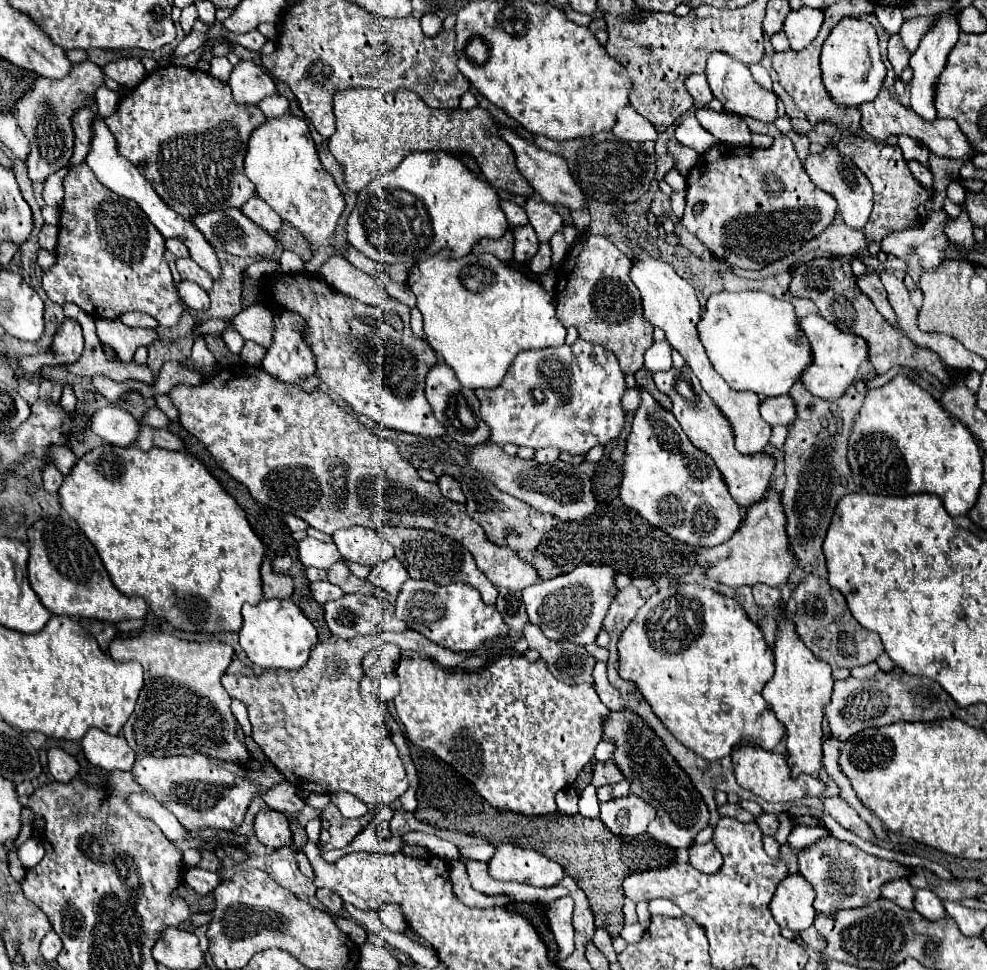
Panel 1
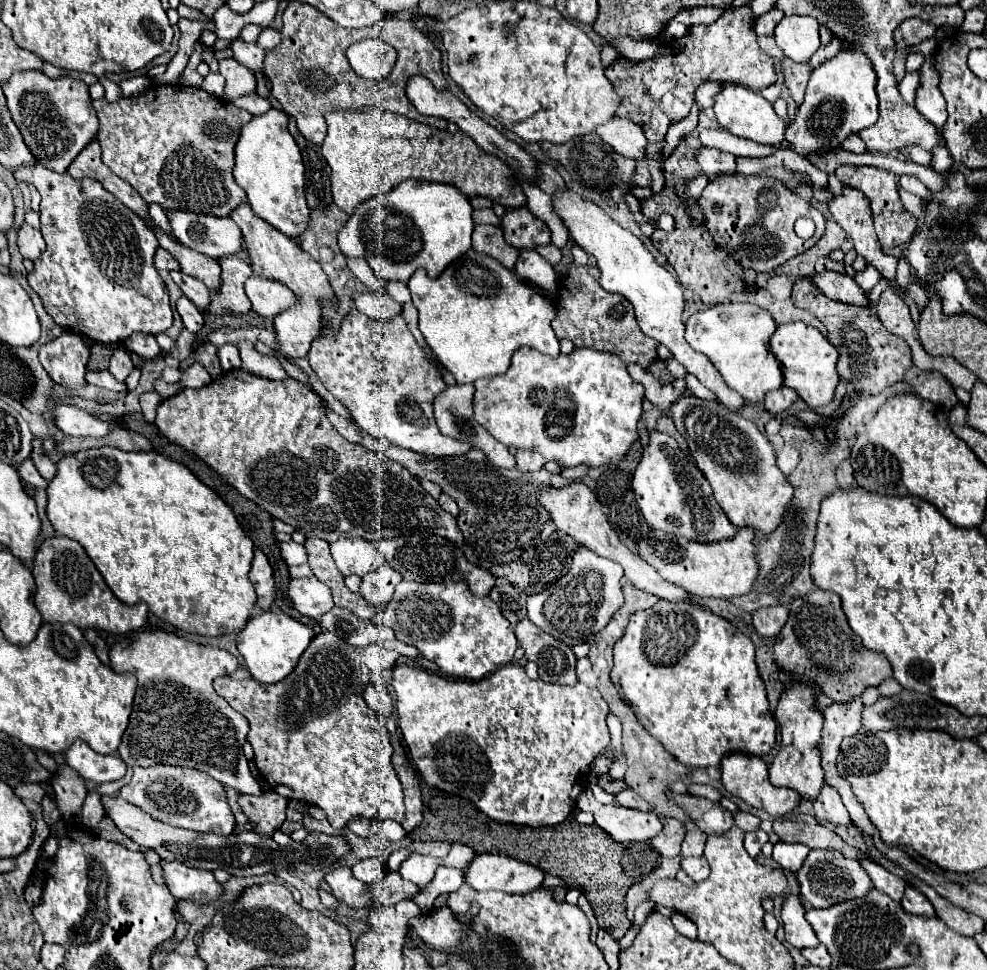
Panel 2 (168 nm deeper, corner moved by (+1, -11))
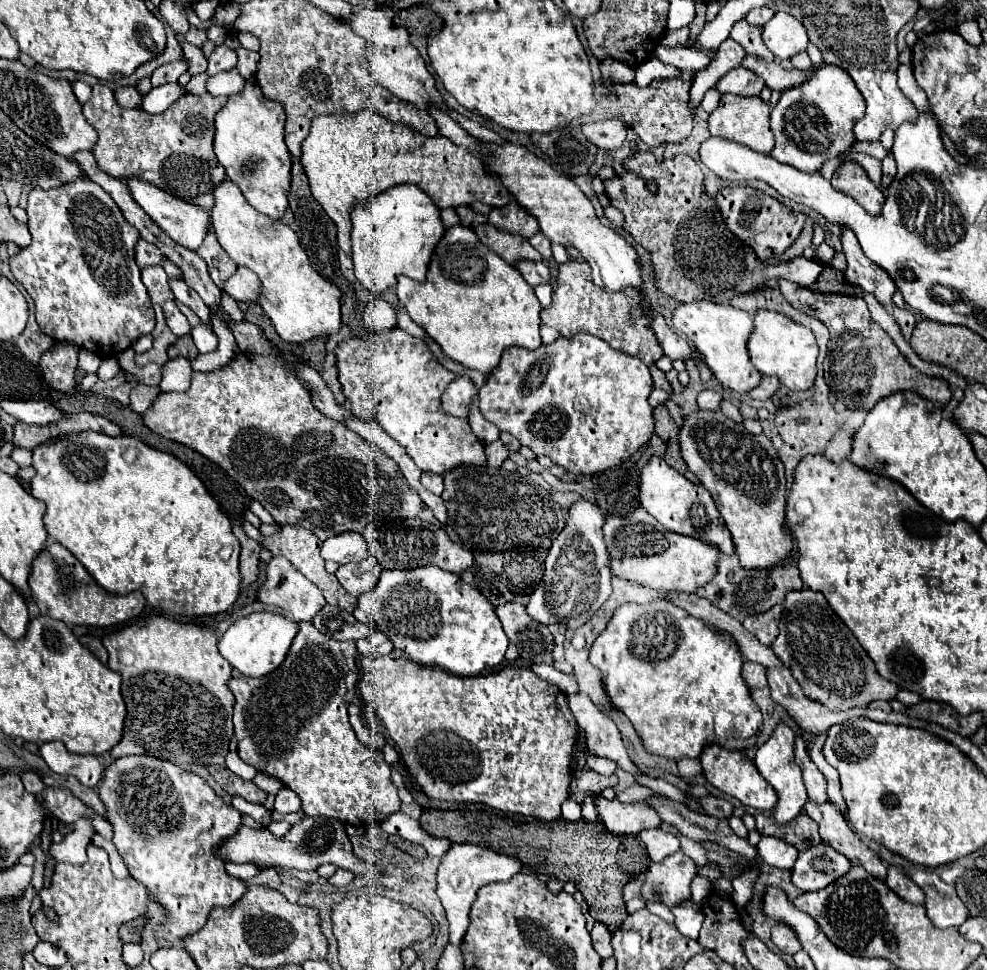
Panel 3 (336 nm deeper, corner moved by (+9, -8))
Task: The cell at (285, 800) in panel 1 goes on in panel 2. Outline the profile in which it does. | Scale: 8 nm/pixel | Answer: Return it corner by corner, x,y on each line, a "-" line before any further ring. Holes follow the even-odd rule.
142,631
138,635
130,635
126,641
120,641
110,649
110,667
118,673
130,671
138,679
130,725
122,737
122,745
118,747
118,755
126,761
128,767
136,767
136,765
154,767
158,763
192,767
192,769
212,775
216,781
220,781
226,787
236,789
238,793
244,793
244,795
264,793
260,783
252,777
248,761
242,753
242,745
248,733
246,719
238,711
234,711
226,703
226,699
222,699
212,689
212,681
218,675
230,675
238,669
238,661
234,655
218,647
186,641
174,633

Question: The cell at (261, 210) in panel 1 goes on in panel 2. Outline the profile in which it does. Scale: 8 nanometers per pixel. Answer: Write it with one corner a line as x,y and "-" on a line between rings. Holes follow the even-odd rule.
244,203
242,207
234,209
230,217
240,225
240,231
246,241
244,247
250,253
254,265
258,267
254,269
254,273
260,277
268,277
268,279
276,279
284,283
300,297
298,305
286,309
284,313
278,313
272,321
274,321
274,333
276,333
276,343
278,343
276,353
288,361
304,359
308,355
312,339
320,333
320,299
334,295
326,279
326,273
290,237
286,237
284,233
278,233
272,225
266,225
266,221
256,217
256,213
250,209
250,203

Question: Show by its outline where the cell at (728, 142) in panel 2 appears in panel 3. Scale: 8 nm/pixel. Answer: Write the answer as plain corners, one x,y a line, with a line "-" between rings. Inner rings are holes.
824,66
812,74
802,86
784,90
772,110
772,132
776,146
772,156
778,162
790,164
800,172
818,172
822,164
836,158
856,144
854,124
864,114
864,98
852,78
836,66

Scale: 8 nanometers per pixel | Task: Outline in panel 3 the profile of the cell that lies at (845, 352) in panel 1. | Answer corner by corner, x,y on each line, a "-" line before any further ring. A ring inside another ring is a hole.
770,310
756,312
754,330
748,338
748,354
760,374
776,376
780,384
792,392
810,390
814,384
816,358
818,358
816,338
806,326
796,324
788,316
782,316
780,312
770,312

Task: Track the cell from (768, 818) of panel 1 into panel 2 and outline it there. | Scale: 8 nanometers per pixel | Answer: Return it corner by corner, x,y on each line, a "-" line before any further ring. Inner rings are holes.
740,811
740,813
734,815
734,823
736,823
736,827
740,827
742,831
758,831
758,829
760,829
760,819
758,819
756,815
744,813
744,811

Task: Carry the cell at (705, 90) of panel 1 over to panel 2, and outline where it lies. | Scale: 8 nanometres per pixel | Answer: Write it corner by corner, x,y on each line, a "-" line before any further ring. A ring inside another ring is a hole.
718,81
702,83
702,85
696,89
696,93
694,93
698,107
700,107
700,109
712,107
712,105
714,105
714,97
716,97
716,93
720,91
720,87
722,87
722,83
718,83

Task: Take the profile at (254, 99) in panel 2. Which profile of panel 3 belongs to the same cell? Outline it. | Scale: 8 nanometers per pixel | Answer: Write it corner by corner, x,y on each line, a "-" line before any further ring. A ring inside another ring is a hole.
236,68
226,70
222,74
214,74
208,78
208,92
212,96
230,96
238,94
244,86
244,78
238,74

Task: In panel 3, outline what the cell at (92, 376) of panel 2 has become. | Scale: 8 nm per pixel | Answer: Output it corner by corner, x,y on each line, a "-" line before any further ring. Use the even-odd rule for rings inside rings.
106,358
106,360
102,360
102,364
100,364
100,368
98,368
96,374
98,374
100,380
110,380
110,378
114,378
118,372
120,372
118,358

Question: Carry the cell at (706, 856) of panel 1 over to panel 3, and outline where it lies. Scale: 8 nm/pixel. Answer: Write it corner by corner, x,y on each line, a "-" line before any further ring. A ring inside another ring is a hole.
684,852
666,856
662,862
652,862
642,890
626,906
628,912
636,912
646,906
646,902
660,902
670,910
682,906
690,898
690,884
696,876
696,866
692,858

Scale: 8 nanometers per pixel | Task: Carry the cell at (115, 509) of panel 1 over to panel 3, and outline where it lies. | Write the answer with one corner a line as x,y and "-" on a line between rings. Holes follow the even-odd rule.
80,432
80,434
66,434
66,436
60,436
58,440
44,442
32,448
32,466
36,470
36,476
30,480
30,488
32,488
32,496
40,498
46,504
46,514
44,514
46,532
56,542
60,542
66,550
70,550
104,590
112,594
128,594
128,592
140,590
144,598
148,600
148,604
152,606
154,606
154,596
160,596
160,610
168,614
178,614
178,616
214,616
214,614
226,612
236,602
240,592
240,570
238,570
240,542
232,534
230,520
220,512
216,500
208,494
206,486
178,458
166,452
160,452
156,448
150,448
134,436
114,438
100,432

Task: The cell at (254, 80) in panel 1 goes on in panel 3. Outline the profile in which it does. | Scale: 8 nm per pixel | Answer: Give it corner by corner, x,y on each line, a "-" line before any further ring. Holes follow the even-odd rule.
220,44
214,48
214,52
208,56
208,74
214,76
224,70
232,70
236,66
236,52
228,48
226,44

